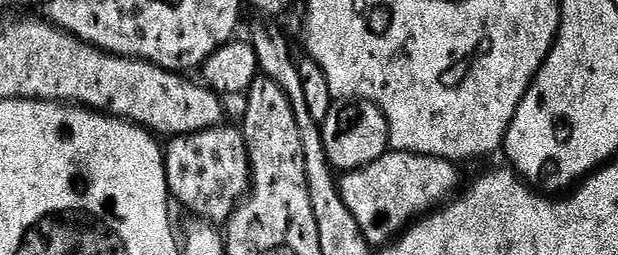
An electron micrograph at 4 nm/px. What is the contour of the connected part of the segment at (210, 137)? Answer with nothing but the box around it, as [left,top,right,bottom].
[164,123,251,223]

